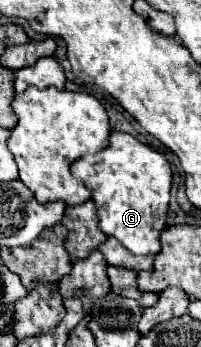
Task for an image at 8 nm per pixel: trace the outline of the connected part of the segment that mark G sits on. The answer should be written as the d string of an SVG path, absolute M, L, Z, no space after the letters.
M112 132L106 150L82 156L72 162L70 170L92 190L102 232L118 238L132 254L156 256L160 252L160 232L166 228L172 186L172 168L162 154L144 146L130 134Z

